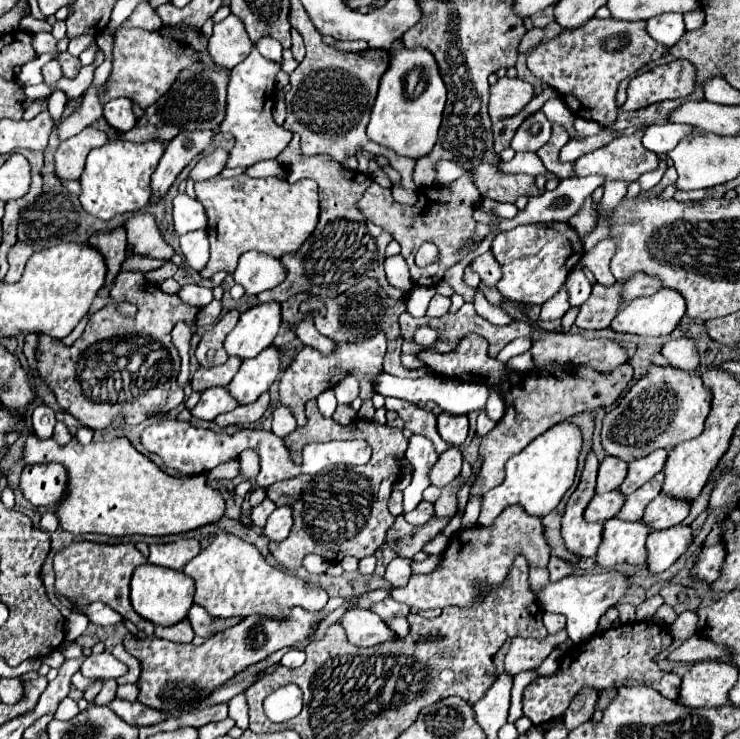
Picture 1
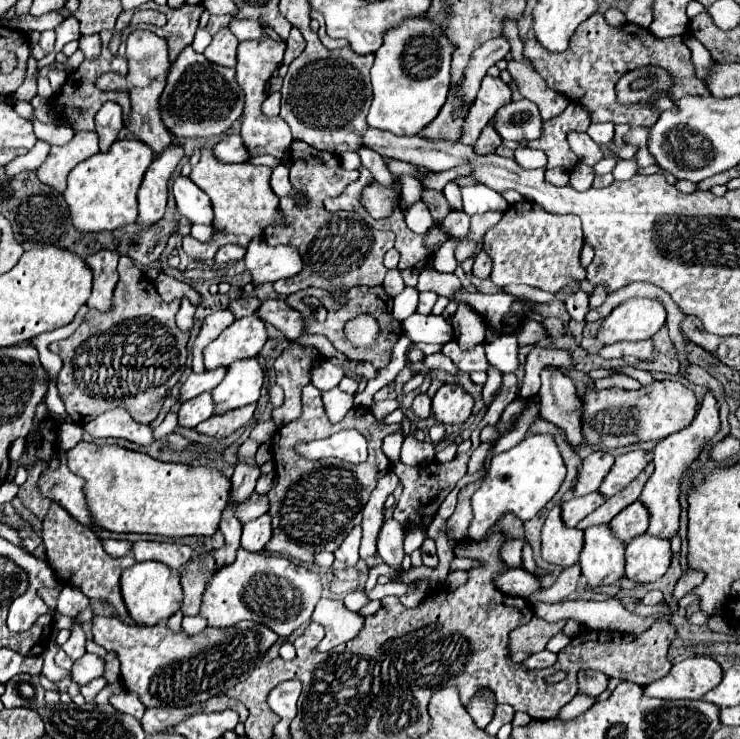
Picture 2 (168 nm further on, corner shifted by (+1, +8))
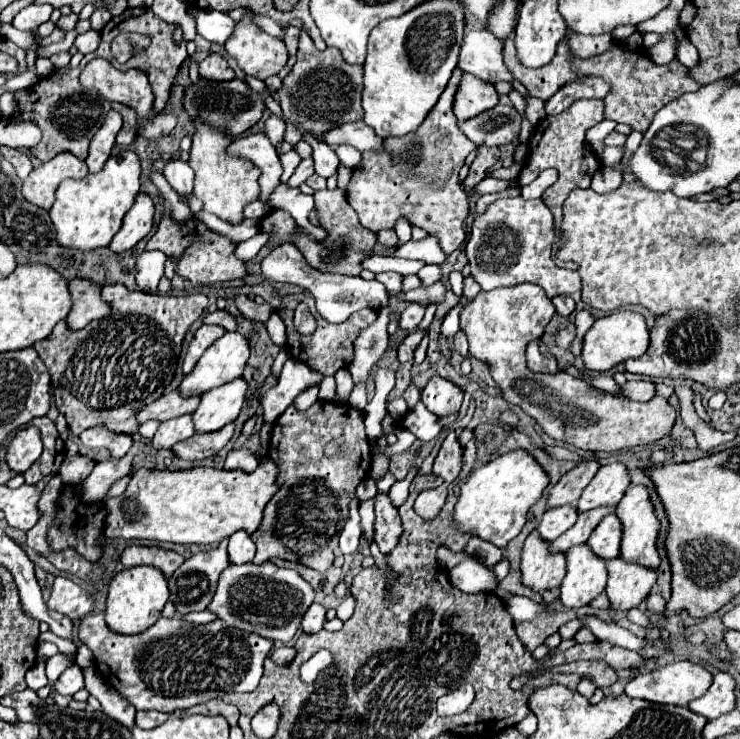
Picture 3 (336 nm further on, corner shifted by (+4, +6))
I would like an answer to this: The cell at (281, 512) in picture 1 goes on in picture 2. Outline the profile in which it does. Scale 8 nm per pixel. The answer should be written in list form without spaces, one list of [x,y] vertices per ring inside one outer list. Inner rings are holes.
[[[263,514],[255,522],[243,524],[241,548],[245,548],[247,552],[261,552],[269,540],[271,540],[271,518],[267,514]]]

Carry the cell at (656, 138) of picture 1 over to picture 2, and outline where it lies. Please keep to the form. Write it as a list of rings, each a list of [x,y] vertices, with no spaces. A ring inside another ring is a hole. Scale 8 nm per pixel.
[[[631,128],[627,134],[625,134],[625,138],[623,138],[623,142],[625,144],[633,144],[633,146],[637,146],[637,148],[643,148],[645,144],[647,144],[647,128]]]

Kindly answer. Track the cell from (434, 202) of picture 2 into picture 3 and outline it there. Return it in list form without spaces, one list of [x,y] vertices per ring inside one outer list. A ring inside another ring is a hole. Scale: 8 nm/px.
[[[460,68],[452,72],[438,104],[416,132],[404,138],[384,140],[384,150],[380,154],[362,154],[362,164],[354,170],[346,192],[346,200],[356,210],[362,226],[378,232],[382,228],[394,228],[394,222],[406,216],[410,224],[436,236],[446,254],[456,252],[466,240],[462,222],[468,214],[468,194],[458,186],[458,170],[476,144],[460,132],[458,118],[452,114],[452,98],[456,98],[456,86],[462,74]]]

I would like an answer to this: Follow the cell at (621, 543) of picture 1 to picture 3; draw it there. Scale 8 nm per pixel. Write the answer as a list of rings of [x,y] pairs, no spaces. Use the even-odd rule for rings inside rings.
[[[586,544],[574,546],[566,552],[568,574],[560,584],[560,600],[566,608],[580,608],[590,604],[606,588],[608,570],[602,558],[596,558]]]

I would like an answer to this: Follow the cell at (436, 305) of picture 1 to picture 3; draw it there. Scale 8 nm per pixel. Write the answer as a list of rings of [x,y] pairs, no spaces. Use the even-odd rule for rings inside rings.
[[[410,302],[408,308],[402,312],[402,318],[400,318],[400,328],[404,330],[414,330],[418,326],[418,322],[422,320],[424,316],[424,306],[418,304],[418,302]]]

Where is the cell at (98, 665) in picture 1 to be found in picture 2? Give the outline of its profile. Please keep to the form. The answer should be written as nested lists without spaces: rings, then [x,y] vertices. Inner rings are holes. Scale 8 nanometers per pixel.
[[[83,654],[83,658],[79,658],[73,668],[71,668],[71,680],[77,686],[83,686],[99,676],[103,676],[105,664],[97,654]]]

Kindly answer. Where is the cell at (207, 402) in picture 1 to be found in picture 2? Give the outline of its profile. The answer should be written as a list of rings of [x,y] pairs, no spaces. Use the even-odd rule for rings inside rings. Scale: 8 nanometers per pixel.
[[[211,394],[197,396],[195,400],[189,400],[183,404],[177,412],[179,416],[179,426],[183,428],[195,428],[199,422],[207,420],[213,414],[213,404],[211,404]]]

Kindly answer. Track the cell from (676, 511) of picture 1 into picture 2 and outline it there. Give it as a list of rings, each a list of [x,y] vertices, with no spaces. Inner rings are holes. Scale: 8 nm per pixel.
[[[639,502],[627,506],[623,512],[619,512],[609,522],[609,528],[617,540],[627,544],[635,536],[645,534],[645,530],[647,530],[647,508],[643,508],[643,504],[639,504]]]

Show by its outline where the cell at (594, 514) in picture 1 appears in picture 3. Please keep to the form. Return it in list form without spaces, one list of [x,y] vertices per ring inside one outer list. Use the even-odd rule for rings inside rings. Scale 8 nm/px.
[[[558,506],[558,508],[548,508],[544,512],[542,522],[538,524],[538,532],[544,540],[552,542],[554,538],[558,538],[560,534],[564,534],[578,518],[578,510],[576,506]]]

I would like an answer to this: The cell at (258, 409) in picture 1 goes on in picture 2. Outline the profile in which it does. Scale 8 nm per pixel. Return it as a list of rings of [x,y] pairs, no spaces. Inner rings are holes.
[[[255,404],[243,406],[243,408],[235,410],[235,412],[227,412],[227,416],[211,416],[209,420],[197,424],[195,430],[199,434],[205,434],[205,436],[225,438],[225,436],[233,434],[235,430],[239,430],[241,426],[245,426],[251,420],[253,412],[255,412]]]

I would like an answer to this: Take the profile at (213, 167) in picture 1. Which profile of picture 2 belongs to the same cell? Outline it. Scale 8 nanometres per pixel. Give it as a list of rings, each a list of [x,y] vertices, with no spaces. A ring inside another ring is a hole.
[[[239,134],[223,136],[223,140],[213,146],[213,154],[221,162],[249,162],[251,160],[251,154],[247,152]]]

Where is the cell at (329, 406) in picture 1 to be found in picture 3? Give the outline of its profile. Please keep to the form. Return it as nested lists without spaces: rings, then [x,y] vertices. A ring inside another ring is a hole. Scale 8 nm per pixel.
[[[290,358],[284,364],[284,370],[280,374],[280,380],[276,386],[272,386],[264,396],[260,396],[260,404],[264,408],[264,422],[274,422],[292,402],[296,396],[300,396],[304,390],[312,386],[320,386],[324,380],[324,374],[312,370],[304,362]]]

